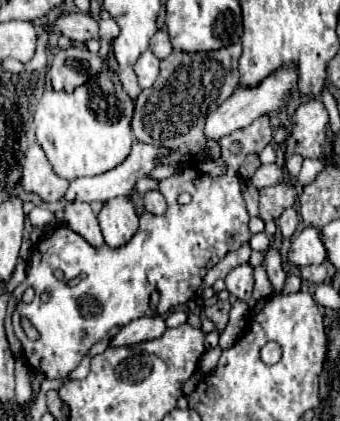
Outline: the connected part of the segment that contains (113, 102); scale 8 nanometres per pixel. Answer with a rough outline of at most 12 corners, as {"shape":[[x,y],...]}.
{"shape":[[110,70],[32,108],[58,176],[126,160],[134,100]]}

